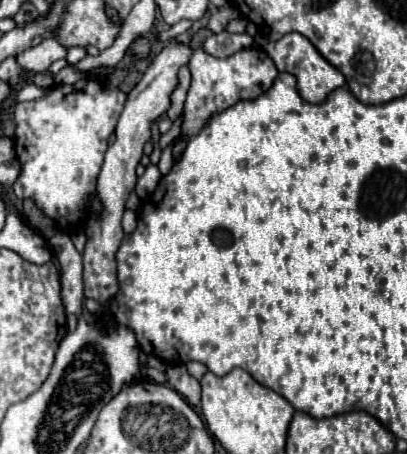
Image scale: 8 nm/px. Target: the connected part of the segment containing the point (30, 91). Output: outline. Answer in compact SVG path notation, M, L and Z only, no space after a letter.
M26 85L16 93L16 101L28 101L28 99L36 99L46 95L46 91L50 91L50 87L38 87L38 85Z

